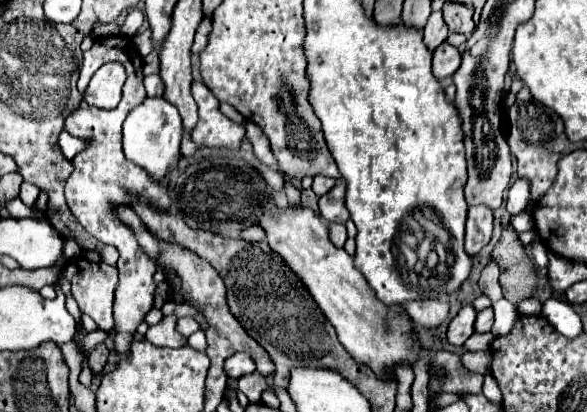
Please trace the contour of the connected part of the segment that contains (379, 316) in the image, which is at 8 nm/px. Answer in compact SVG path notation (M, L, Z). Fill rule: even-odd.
M270 197L258 223L266 231L266 241L284 263L302 279L312 299L320 305L326 319L336 327L340 343L358 361L368 365L380 377L386 377L384 369L394 369L400 361L414 363L418 359L418 345L410 333L410 319L402 307L386 307L378 303L376 295L368 287L364 275L354 267L352 257L330 243L328 225L306 207L280 211L276 201Z

